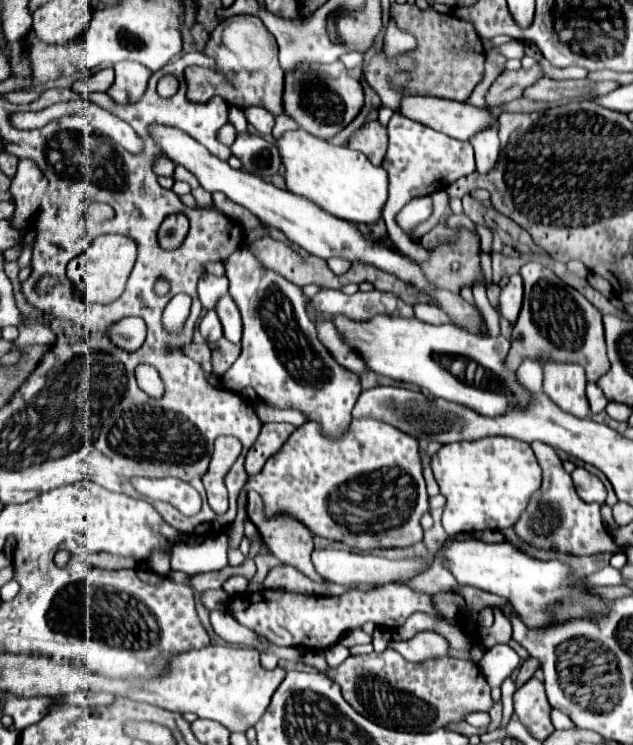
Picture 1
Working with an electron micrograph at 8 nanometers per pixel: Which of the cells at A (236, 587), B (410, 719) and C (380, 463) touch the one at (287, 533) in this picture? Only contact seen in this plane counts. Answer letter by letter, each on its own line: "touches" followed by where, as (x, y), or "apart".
A: apart
B: apart
C: touches (282, 513)

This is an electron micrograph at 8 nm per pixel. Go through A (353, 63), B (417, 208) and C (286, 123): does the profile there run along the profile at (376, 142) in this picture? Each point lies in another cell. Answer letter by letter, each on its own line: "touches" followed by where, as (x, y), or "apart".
A: apart
B: apart
C: apart

